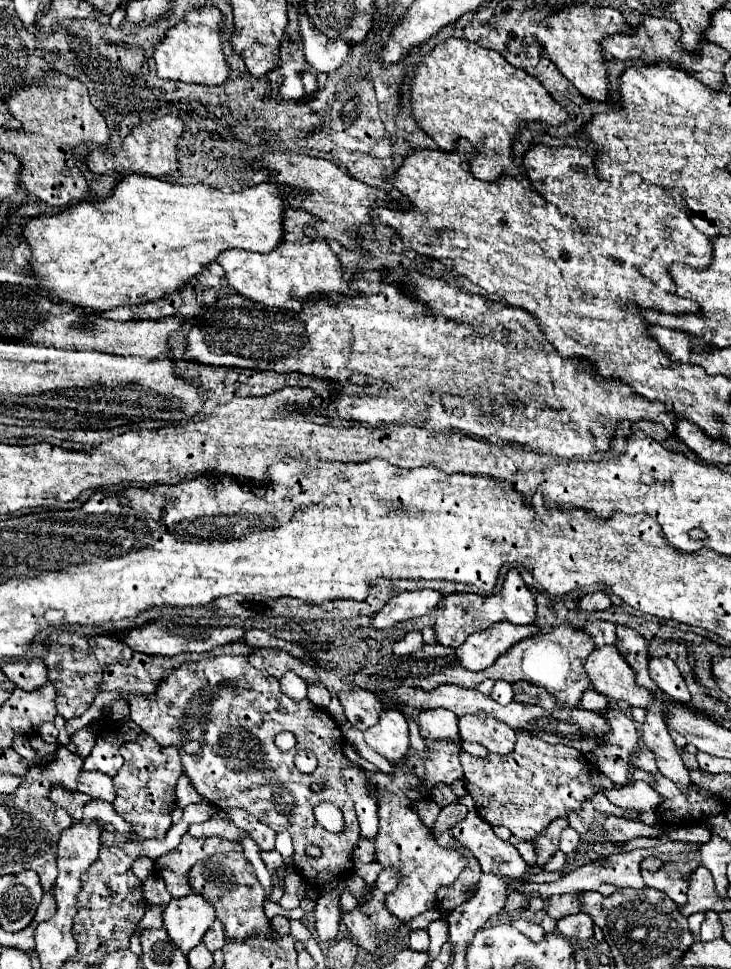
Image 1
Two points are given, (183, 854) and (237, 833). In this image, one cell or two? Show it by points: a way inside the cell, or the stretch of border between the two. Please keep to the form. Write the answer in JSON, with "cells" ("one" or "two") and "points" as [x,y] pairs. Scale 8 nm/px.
{"cells":"two","points":[[188,833],[191,836],[197,838],[219,837],[225,840],[230,840],[234,843],[240,843]]}

